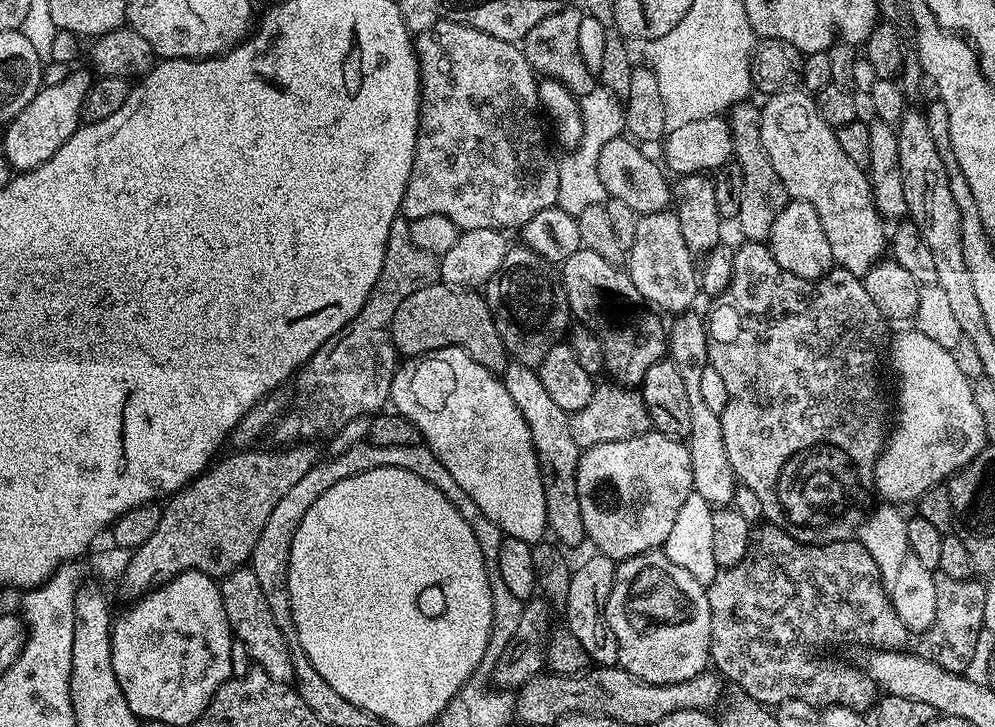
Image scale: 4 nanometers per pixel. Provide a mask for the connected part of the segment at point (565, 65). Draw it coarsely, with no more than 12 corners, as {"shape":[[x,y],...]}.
{"shape":[[569,6],[524,36],[536,73],[579,98],[597,88],[580,53],[586,16]]}

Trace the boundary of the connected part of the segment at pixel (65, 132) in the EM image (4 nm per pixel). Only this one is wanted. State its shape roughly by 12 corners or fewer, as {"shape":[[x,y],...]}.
{"shape":[[93,73],[41,87],[3,129],[17,173],[42,166],[82,123]]}

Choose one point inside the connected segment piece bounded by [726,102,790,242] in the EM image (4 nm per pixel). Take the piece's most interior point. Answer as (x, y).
(763, 197)

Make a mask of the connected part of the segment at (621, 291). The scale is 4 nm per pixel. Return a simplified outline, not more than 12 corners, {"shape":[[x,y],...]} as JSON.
{"shape":[[579,248],[559,265],[615,383],[643,385],[666,324],[627,271]]}

